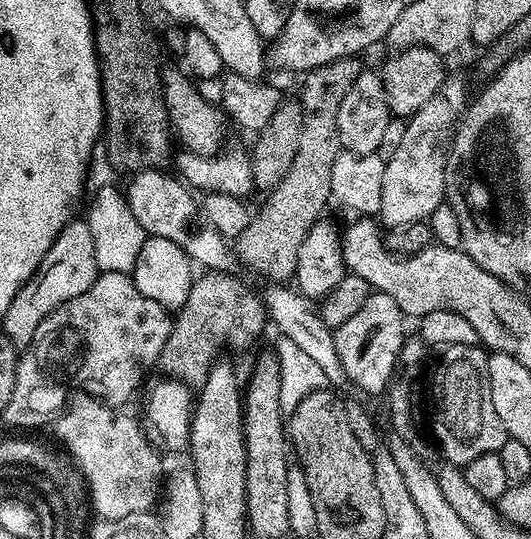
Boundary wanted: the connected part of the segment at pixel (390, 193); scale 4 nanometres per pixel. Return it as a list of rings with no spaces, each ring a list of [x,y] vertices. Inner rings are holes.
[[[444,78],[441,89],[417,109],[417,113],[406,120],[407,128],[401,145],[385,159],[385,173],[381,177],[381,209],[377,216],[378,222],[384,228],[404,227],[410,223],[422,223],[428,217],[440,210],[445,203],[445,144],[452,134],[453,128],[458,124],[462,114],[467,110],[469,94],[467,87],[459,79]]]

